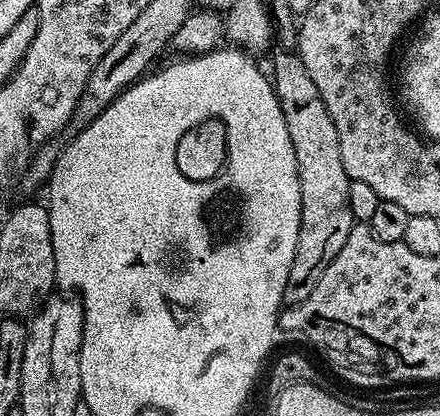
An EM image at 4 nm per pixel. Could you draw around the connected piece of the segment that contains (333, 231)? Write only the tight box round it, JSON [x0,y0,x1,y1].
[272,51,355,304]

